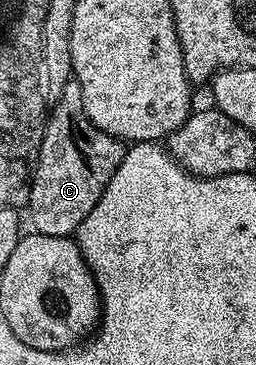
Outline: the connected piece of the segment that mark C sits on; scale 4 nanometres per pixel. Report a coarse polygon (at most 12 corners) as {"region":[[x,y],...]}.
{"region":[[76,81],[45,120],[32,230],[69,237],[126,144],[83,109]]}

